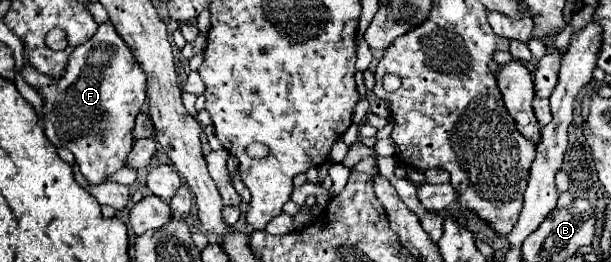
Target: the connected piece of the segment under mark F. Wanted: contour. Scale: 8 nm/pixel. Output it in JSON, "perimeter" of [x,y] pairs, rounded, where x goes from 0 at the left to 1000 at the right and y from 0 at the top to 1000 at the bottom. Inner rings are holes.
{"perimeter":[[[180,84],[164,92],[157,130],[115,206],[111,260],[95,313],[65,282],[49,244],[39,252],[36,290],[75,374],[69,473],[82,542],[95,557],[95,519],[121,519],[105,534],[105,557],[121,588],[144,695],[147,664],[173,672],[200,634],[203,588],[209,588],[219,550],[219,458],[239,389],[239,290]]]}

